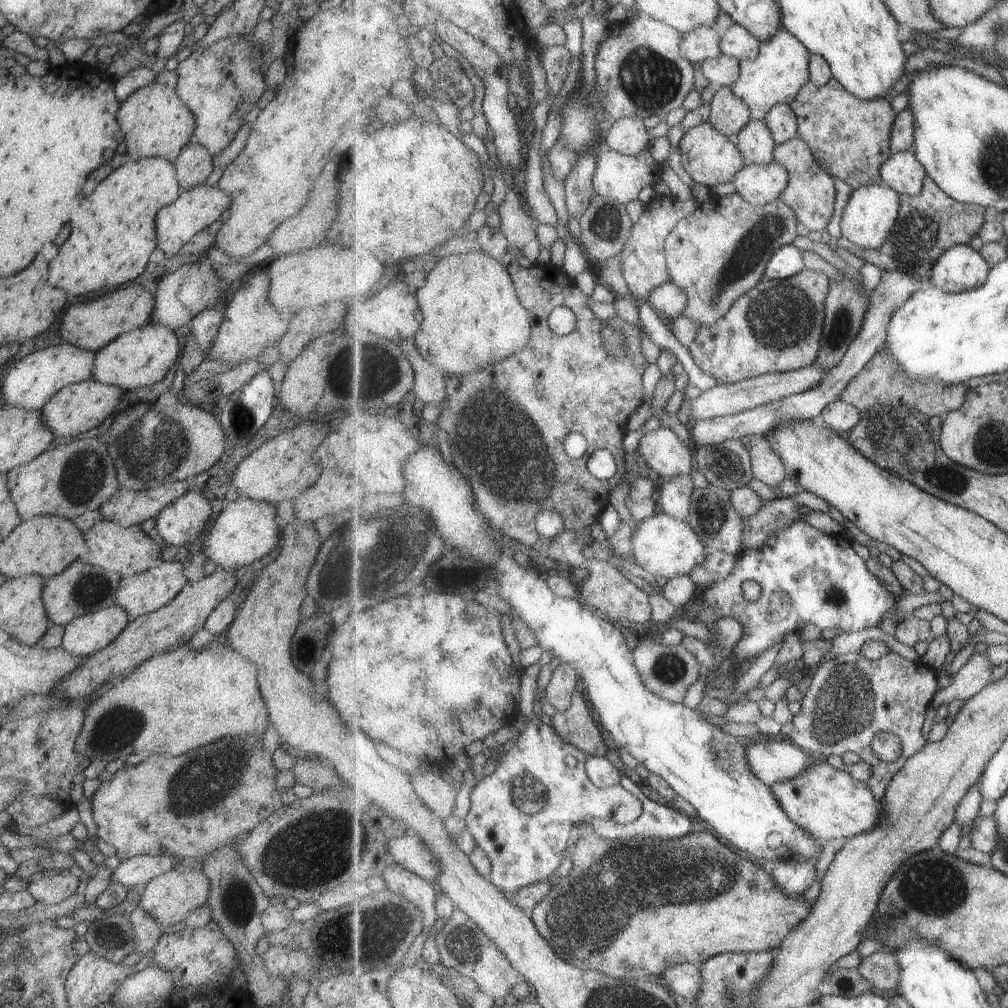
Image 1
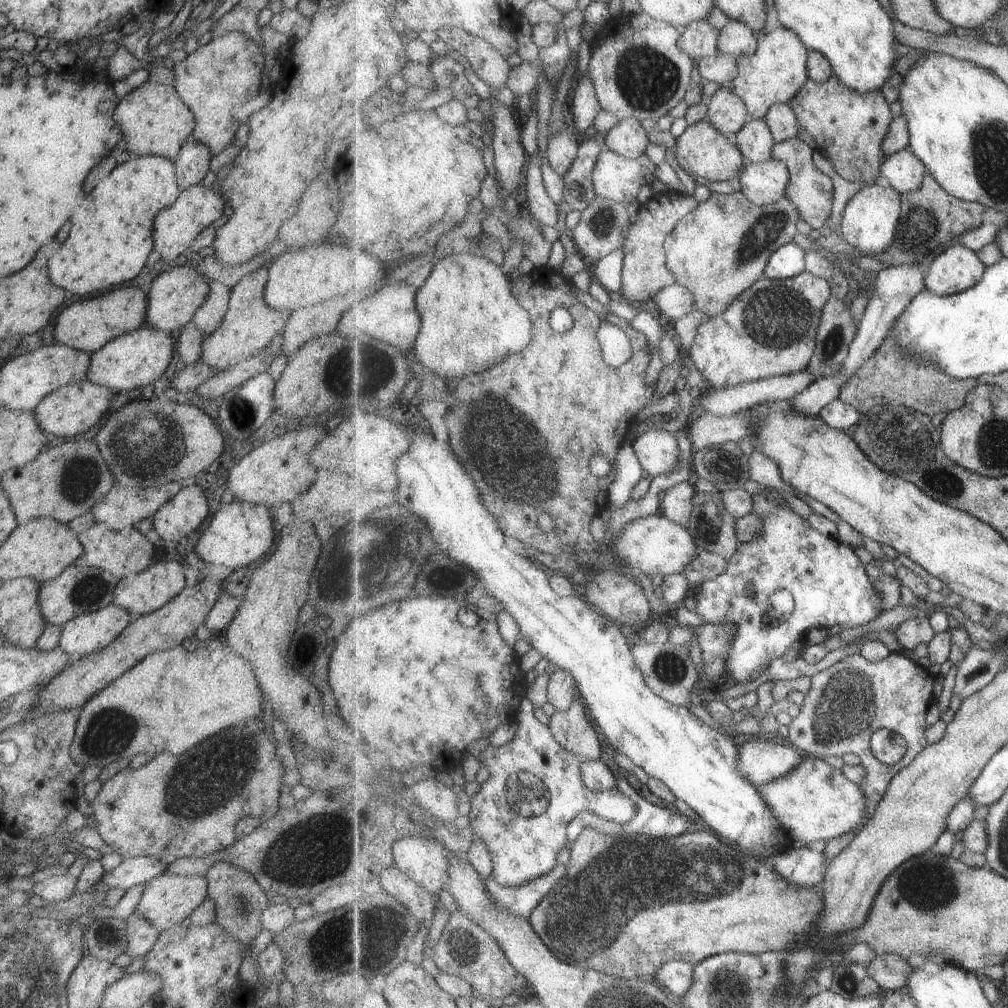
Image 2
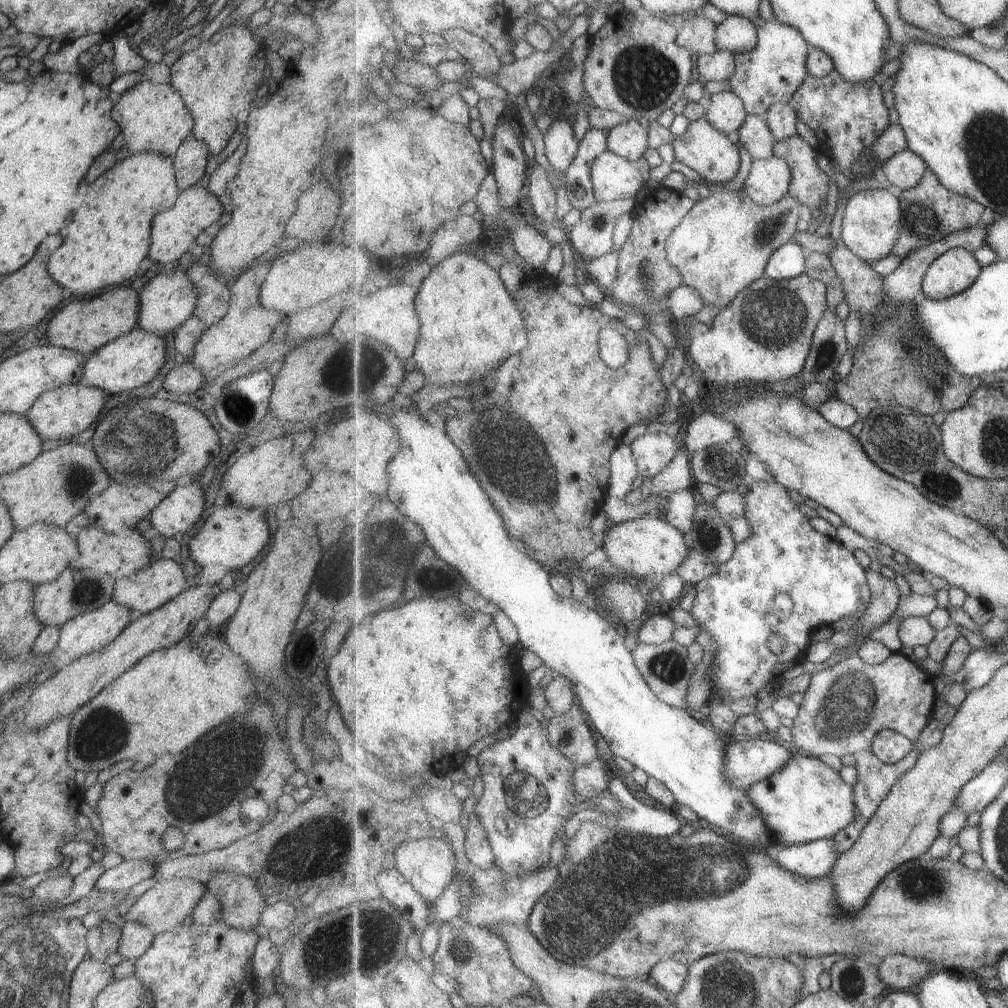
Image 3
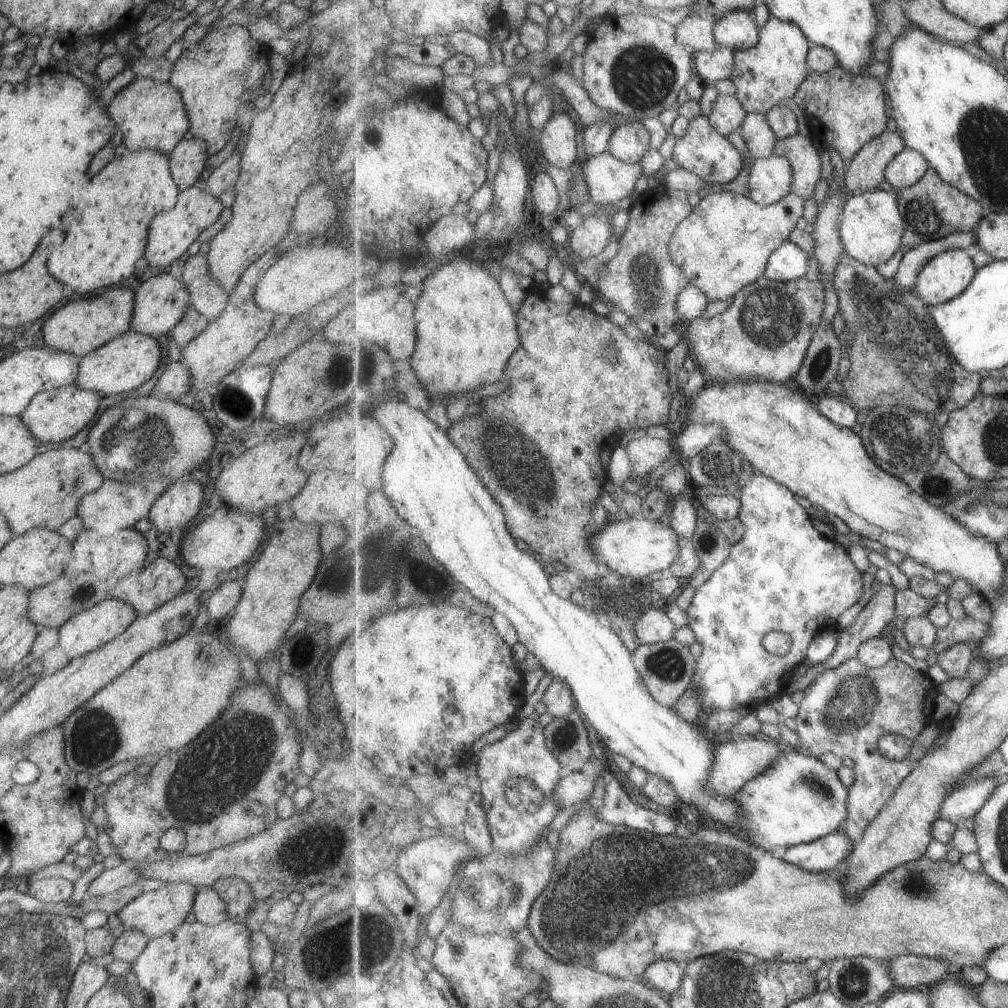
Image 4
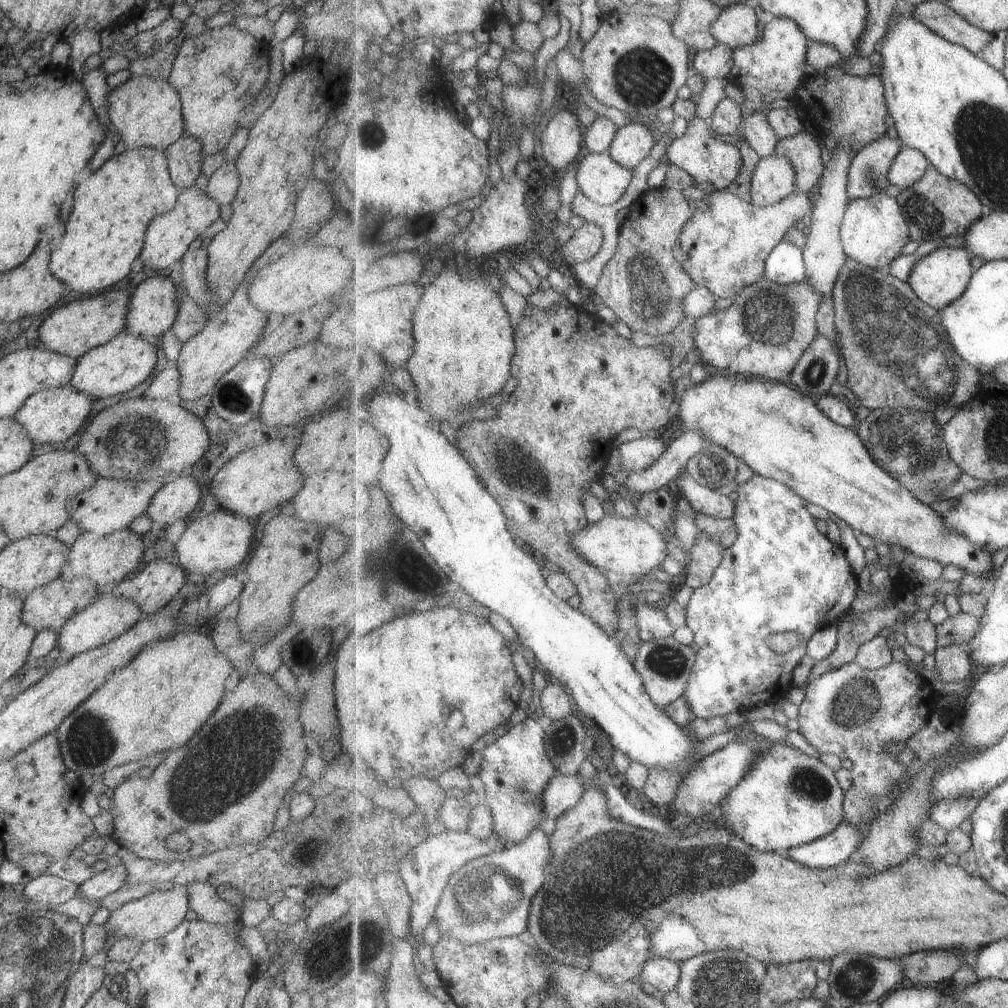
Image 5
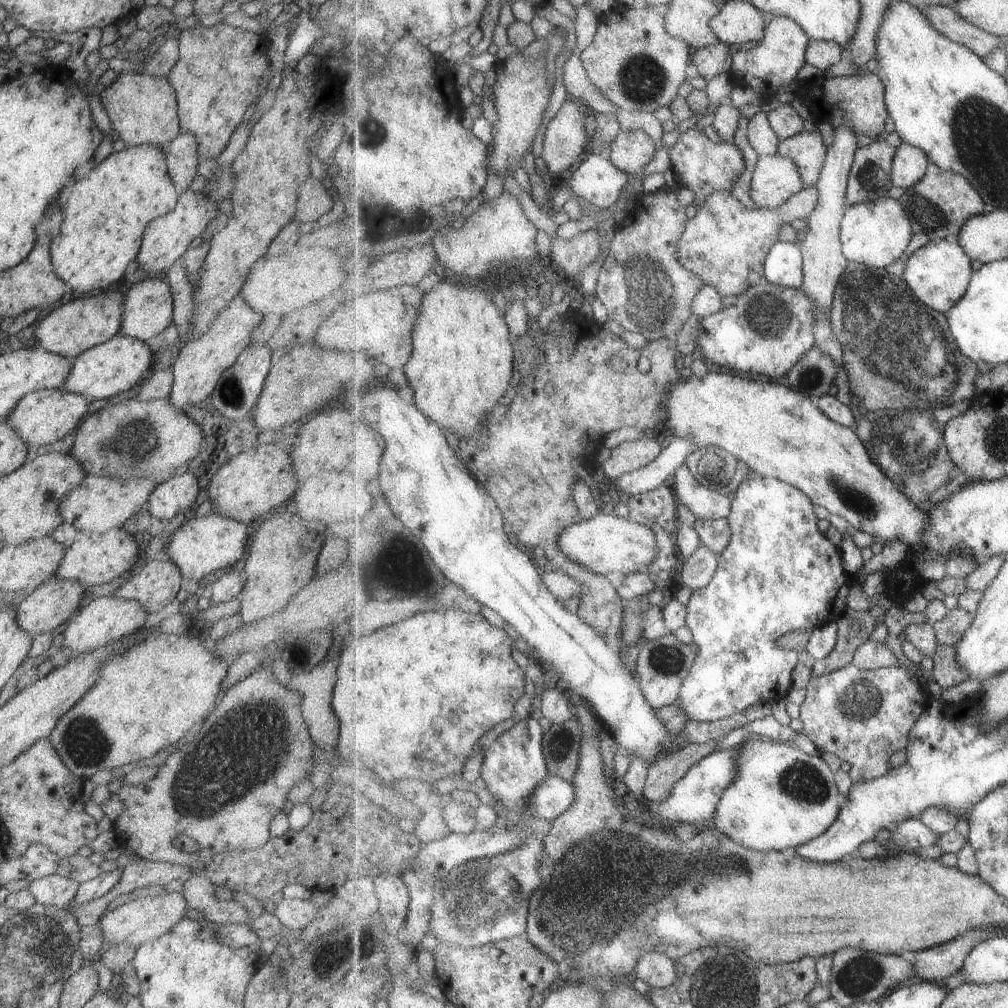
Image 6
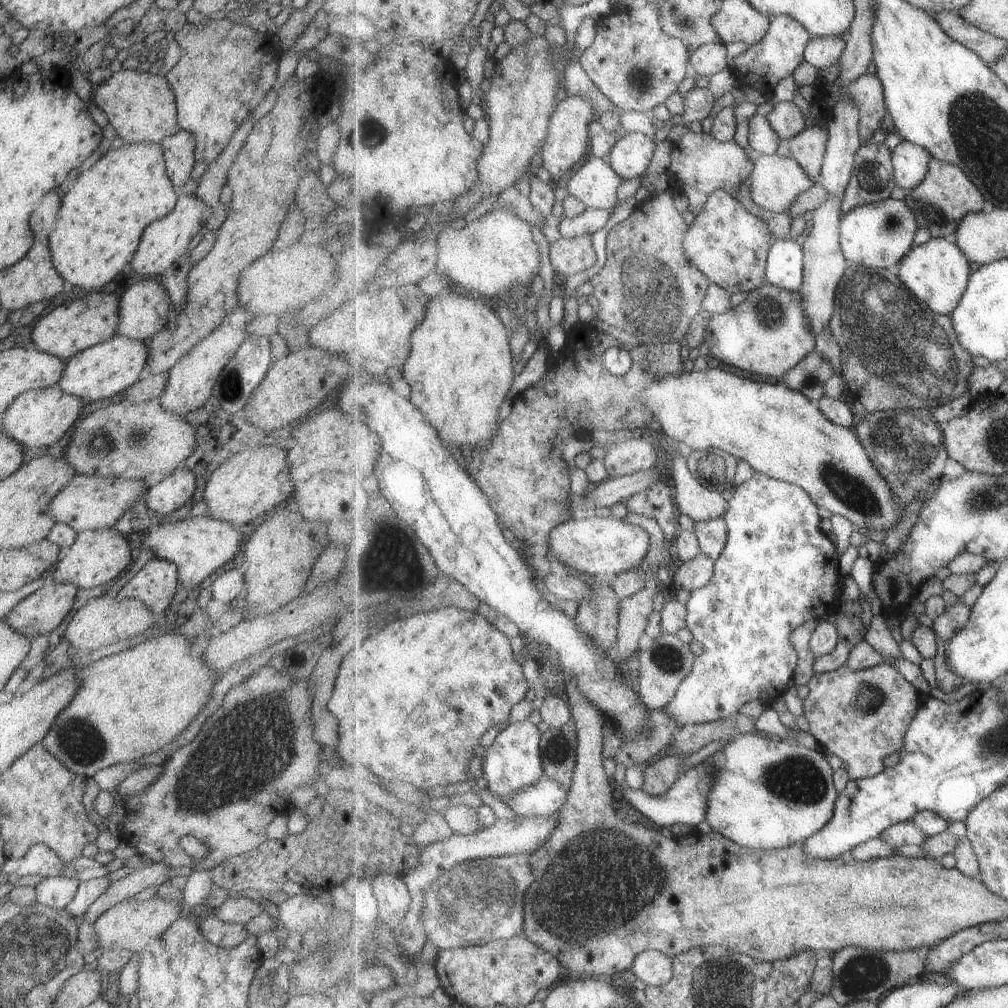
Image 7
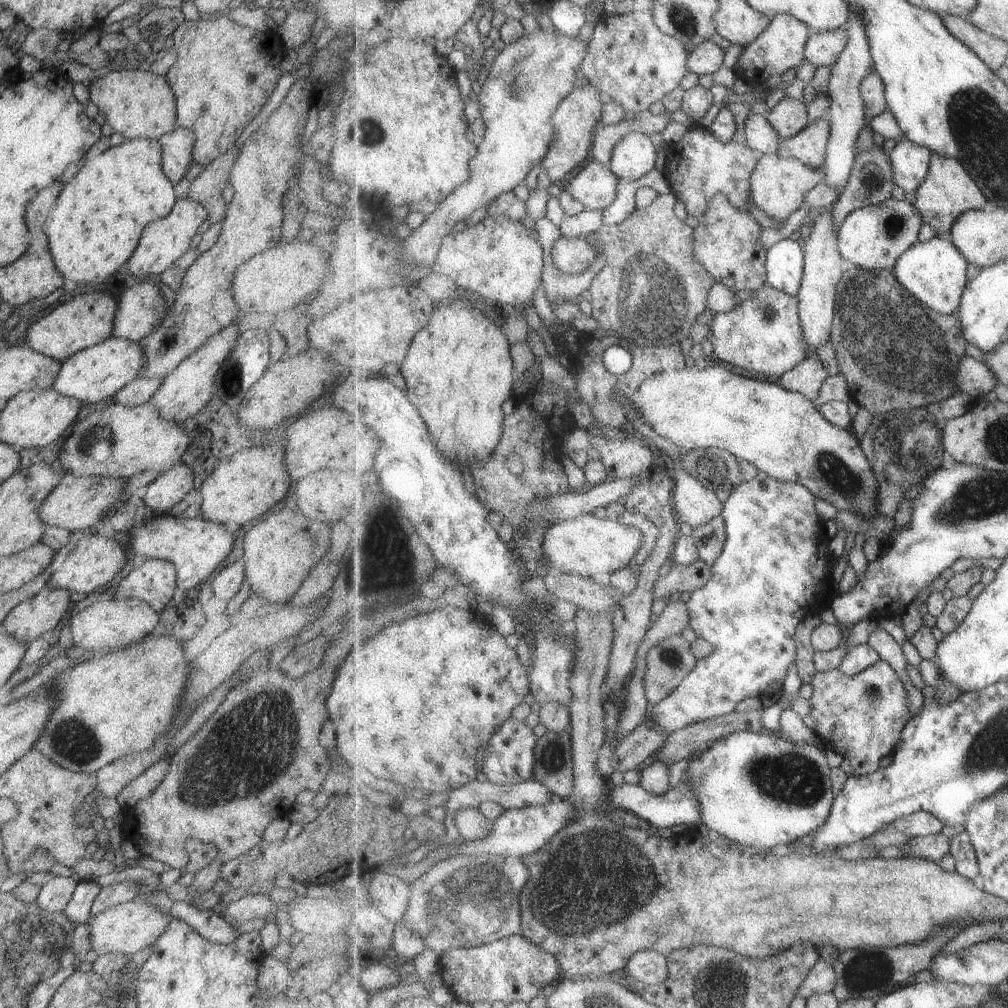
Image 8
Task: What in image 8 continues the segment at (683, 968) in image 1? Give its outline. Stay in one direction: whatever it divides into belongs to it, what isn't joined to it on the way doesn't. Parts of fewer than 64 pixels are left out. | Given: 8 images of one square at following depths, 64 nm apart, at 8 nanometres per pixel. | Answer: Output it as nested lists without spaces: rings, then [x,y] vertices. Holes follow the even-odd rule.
[[[657,949],[637,952],[626,970],[646,986],[664,984],[671,972],[669,957]]]

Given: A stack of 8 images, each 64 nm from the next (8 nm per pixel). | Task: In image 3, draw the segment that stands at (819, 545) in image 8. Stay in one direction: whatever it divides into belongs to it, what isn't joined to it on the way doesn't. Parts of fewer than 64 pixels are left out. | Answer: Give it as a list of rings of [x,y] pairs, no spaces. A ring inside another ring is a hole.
[[[766,480],[751,481],[751,487],[746,495],[748,520],[752,522],[754,533],[746,542],[738,544],[732,560],[723,564],[720,572],[704,579],[696,585],[697,597],[692,614],[698,620],[700,630],[710,632],[716,638],[716,646],[720,648],[712,672],[714,680],[714,703],[734,704],[743,698],[757,696],[764,688],[775,688],[781,681],[776,672],[778,664],[794,663],[804,657],[812,643],[812,636],[822,627],[832,627],[836,622],[856,616],[864,618],[868,606],[874,600],[871,580],[867,568],[860,564],[856,553],[837,538],[820,534],[804,512],[800,504],[796,504],[788,492],[788,488],[780,482]],[[784,594],[790,596],[794,604],[789,616],[785,616],[776,600]],[[774,634],[780,634],[788,640],[786,650],[782,654],[774,654],[770,648],[770,640]]]

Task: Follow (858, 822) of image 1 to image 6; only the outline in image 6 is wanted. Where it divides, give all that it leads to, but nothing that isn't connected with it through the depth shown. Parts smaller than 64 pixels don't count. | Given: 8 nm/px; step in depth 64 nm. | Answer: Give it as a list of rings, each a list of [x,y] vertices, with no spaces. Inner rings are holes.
[[[750,737],[741,744],[740,772],[736,782],[724,792],[713,825],[744,846],[759,851],[782,851],[798,848],[810,840],[822,836],[836,824],[842,812],[844,796],[838,784],[837,772],[822,758],[822,754],[810,755],[791,742],[759,737]]]

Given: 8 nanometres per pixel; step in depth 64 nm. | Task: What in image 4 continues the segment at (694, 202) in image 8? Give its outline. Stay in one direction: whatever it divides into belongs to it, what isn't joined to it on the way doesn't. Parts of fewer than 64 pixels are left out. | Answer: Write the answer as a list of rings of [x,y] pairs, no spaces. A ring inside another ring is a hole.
[[[704,115],[691,121],[688,134],[684,138],[677,139],[677,143],[674,145],[673,159],[678,166],[697,174],[708,184],[734,182],[744,168],[742,152],[730,142],[730,138],[716,130],[709,116]]]

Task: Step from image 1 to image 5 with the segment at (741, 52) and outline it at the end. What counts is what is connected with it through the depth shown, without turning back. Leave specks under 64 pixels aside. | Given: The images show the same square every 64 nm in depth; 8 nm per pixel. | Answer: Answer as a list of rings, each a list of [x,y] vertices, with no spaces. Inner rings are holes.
[[[747,2],[732,4],[723,9],[720,18],[714,22],[713,32],[720,43],[740,49],[754,46],[760,40],[760,19],[756,8]]]

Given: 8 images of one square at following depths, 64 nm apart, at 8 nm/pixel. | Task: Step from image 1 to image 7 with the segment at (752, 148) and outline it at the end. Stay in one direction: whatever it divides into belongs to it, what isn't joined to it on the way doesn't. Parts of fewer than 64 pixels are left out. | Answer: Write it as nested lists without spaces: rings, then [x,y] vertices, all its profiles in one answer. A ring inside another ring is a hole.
[[[769,115],[753,116],[750,124],[749,140],[756,155],[776,155],[782,141],[779,132],[774,128]]]

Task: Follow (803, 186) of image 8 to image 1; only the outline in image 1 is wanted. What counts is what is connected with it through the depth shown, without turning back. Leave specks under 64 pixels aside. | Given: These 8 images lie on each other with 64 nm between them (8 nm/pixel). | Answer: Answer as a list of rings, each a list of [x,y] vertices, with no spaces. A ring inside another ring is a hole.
[[[779,162],[746,165],[734,180],[738,192],[756,206],[764,206],[781,198],[791,183],[787,165]]]

